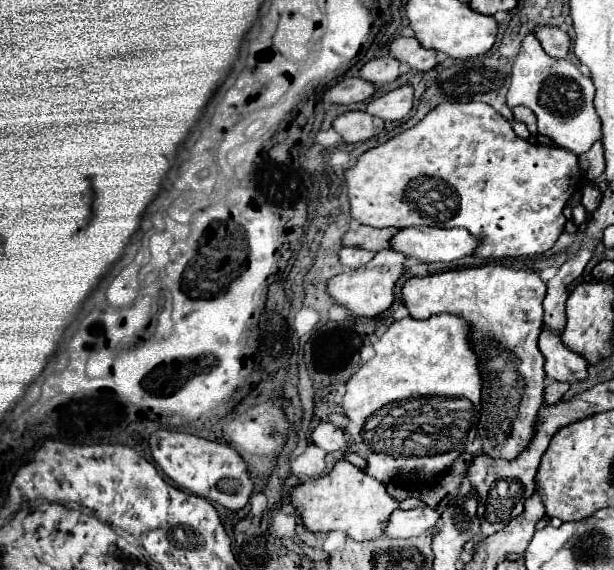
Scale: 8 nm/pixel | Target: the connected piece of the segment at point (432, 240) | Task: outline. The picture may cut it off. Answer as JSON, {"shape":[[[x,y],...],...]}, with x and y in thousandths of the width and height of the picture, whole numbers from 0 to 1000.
{"shape":[[[656,400],[640,418],[640,439],[689,460],[738,460],[767,449],[780,432],[780,418],[757,400]]]}

